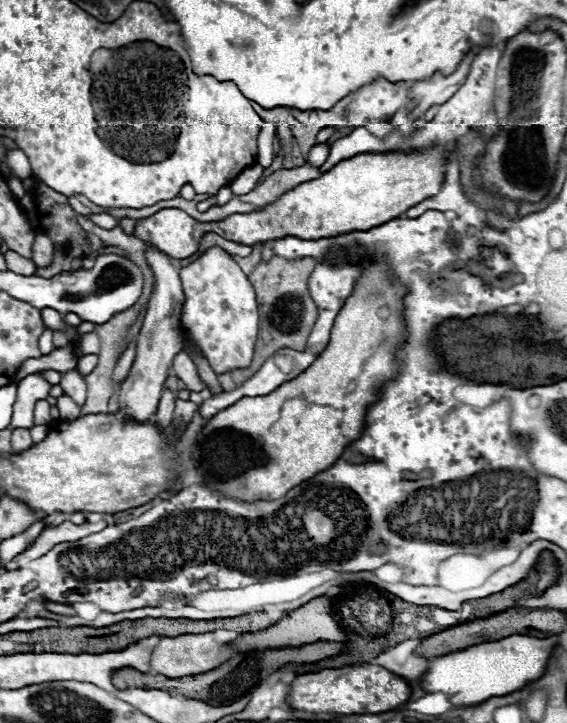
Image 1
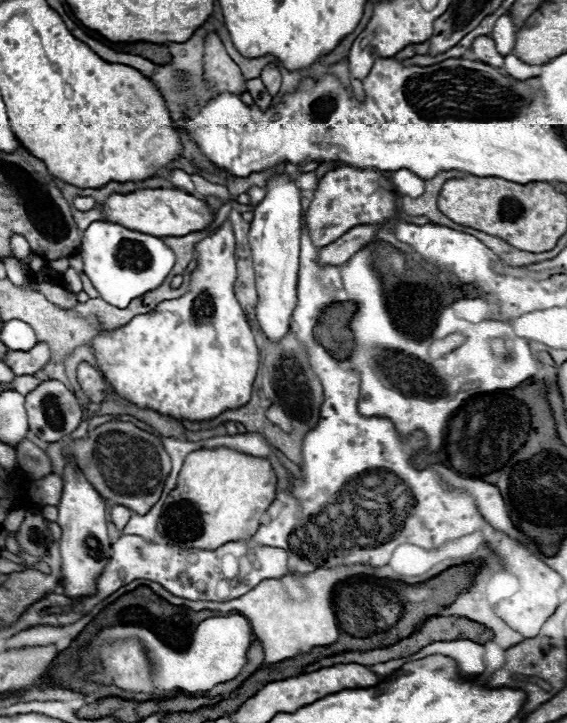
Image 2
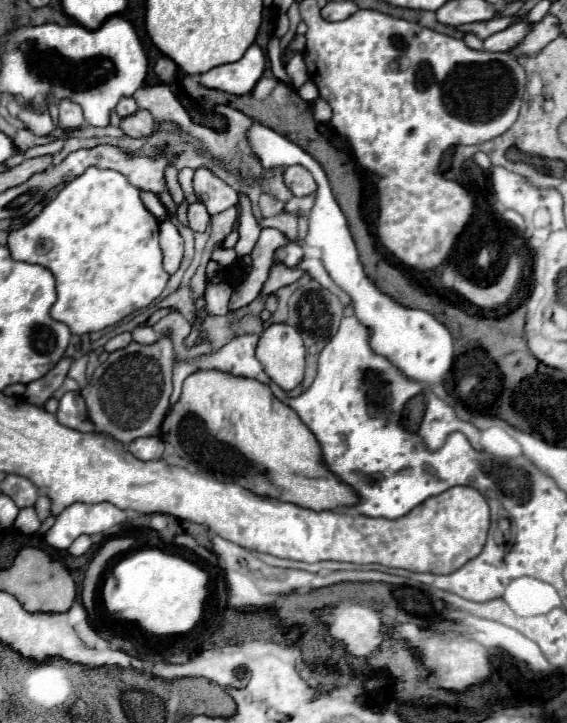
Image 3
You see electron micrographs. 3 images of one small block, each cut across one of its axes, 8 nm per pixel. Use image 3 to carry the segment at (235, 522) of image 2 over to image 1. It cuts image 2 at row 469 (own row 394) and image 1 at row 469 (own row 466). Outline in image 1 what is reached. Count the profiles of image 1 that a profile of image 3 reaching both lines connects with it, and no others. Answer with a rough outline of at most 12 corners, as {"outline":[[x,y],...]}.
{"outline":[[370,260],[318,360],[212,416],[206,484],[274,500],[334,466],[400,372]]}

